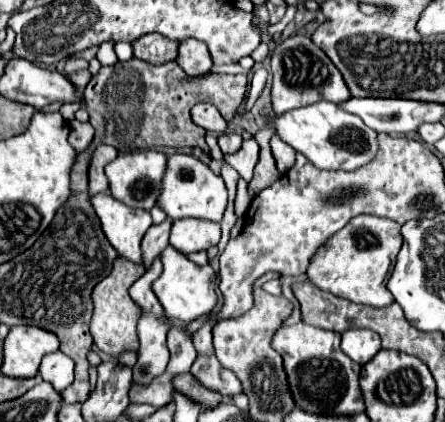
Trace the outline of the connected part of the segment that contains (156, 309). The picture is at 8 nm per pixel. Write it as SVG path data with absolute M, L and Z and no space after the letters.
M157 257L155 263L151 265L151 269L149 269L141 279L137 279L137 281L129 287L129 295L131 295L133 301L143 309L143 317L141 317L139 329L137 329L137 331L139 331L139 343L141 343L141 347L139 347L139 351L137 351L137 363L135 363L135 367L133 367L133 381L135 381L135 383L143 383L143 385L149 383L153 377L161 375L161 373L165 371L167 363L169 363L169 349L167 349L167 345L165 345L165 337L167 337L169 327L167 327L165 323L161 323L161 317L163 317L165 313L163 313L163 309L161 309L161 305L159 305L155 293L151 291L151 283L159 277L161 271L163 271L163 265L161 265L161 261L159 261L159 257Z

